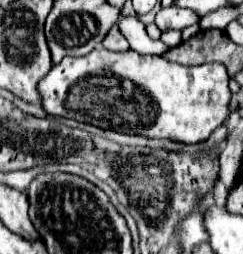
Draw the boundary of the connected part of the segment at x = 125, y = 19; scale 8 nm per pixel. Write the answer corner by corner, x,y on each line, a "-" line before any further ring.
122,16
118,22
122,34
126,36
128,44
132,50
136,50
138,54
150,54
150,56
162,56
166,50
170,50
170,46
166,46
162,40
152,40
144,28
144,24
140,22
138,16

